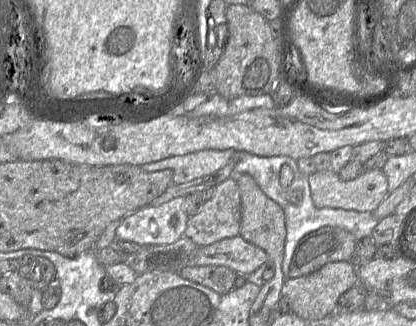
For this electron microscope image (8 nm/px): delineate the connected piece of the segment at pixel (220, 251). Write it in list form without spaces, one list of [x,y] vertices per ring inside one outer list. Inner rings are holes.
[[[241,235],[201,246],[188,261],[188,266],[225,266],[248,275],[269,260],[267,253],[247,242]]]

